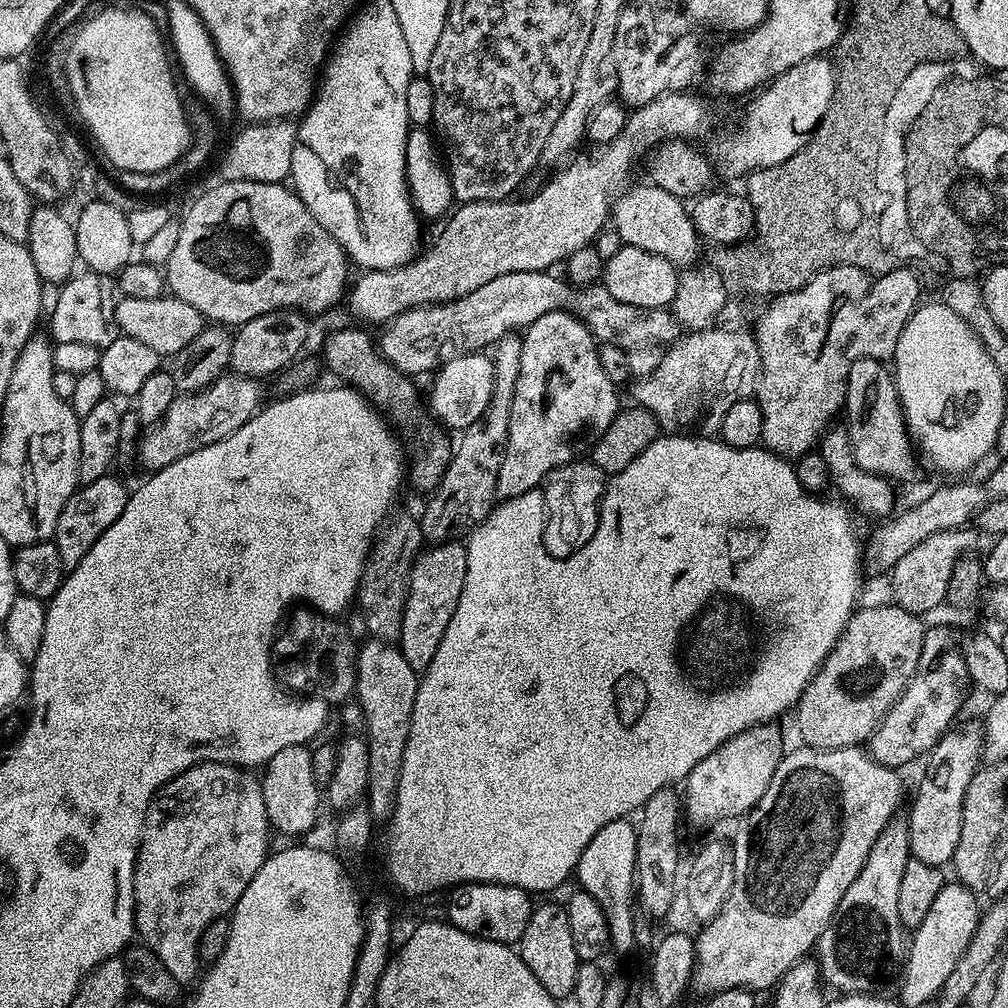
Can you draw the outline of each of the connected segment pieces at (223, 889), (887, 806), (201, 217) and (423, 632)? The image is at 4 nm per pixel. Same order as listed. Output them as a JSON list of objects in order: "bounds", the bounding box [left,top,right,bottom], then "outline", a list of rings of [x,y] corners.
[{"bounds":[134,764,270,986],"outline":[[[195,764],[160,787],[152,807],[144,816],[140,851],[136,854],[134,870],[136,932],[152,953],[160,957],[162,966],[170,970],[170,974],[181,986],[187,986],[188,983],[191,985],[201,971],[198,942],[202,930],[206,930],[210,922],[231,913],[254,873],[270,855],[266,802],[262,802],[260,780],[252,776],[255,775],[239,764]]]},{"bounds":[691,746,904,994],"outline":[[[800,746],[797,752],[789,751],[780,757],[780,765],[774,770],[774,778],[762,794],[762,798],[756,803],[756,807],[739,821],[736,828],[736,837],[731,837],[730,843],[734,850],[734,886],[730,890],[730,898],[722,906],[722,910],[712,920],[703,925],[700,936],[695,937],[696,941],[696,970],[692,974],[691,987],[697,988],[703,994],[721,992],[731,988],[768,988],[779,984],[782,977],[794,967],[800,960],[805,959],[815,949],[816,943],[820,941],[822,930],[830,922],[834,910],[838,910],[838,902],[842,902],[842,894],[850,890],[850,882],[858,878],[858,870],[866,862],[870,854],[870,846],[882,834],[882,830],[897,815],[900,808],[900,799],[904,796],[904,784],[900,781],[901,773],[895,768],[888,768],[885,764],[879,764],[863,747],[839,748],[838,750],[824,750],[823,748],[809,748]]]},{"bounds":[166,180,350,326],"outline":[[[225,180],[223,182],[216,182],[216,185],[214,185],[209,192],[202,193],[201,196],[189,206],[188,213],[186,213],[185,216],[182,216],[182,219],[180,220],[178,243],[174,245],[174,254],[170,254],[170,258],[168,259],[166,265],[166,284],[170,289],[171,295],[178,297],[178,299],[182,302],[190,302],[190,306],[194,306],[194,310],[198,310],[201,316],[204,317],[205,321],[215,322],[220,326],[239,326],[245,324],[246,322],[250,322],[250,318],[258,318],[262,314],[270,314],[271,312],[275,312],[277,308],[290,308],[305,314],[313,314],[312,312],[324,312],[327,310],[327,308],[334,307],[339,300],[341,303],[341,301],[345,299],[346,289],[350,284],[350,276],[348,280],[348,268],[350,269],[350,261],[344,254],[344,248],[335,238],[330,235],[329,232],[327,232],[326,229],[324,229],[324,227],[321,226],[321,224],[319,224],[319,222],[316,221],[314,214],[310,214],[310,210],[304,205],[304,203],[301,202],[295,191],[293,191],[291,187],[284,187],[288,186],[285,186],[283,183],[267,184],[266,182],[230,182],[229,180]]]},{"bounds":[398,542,468,674],"outline":[[[460,542],[425,547],[412,563],[398,647],[406,662],[410,662],[410,666],[417,674],[423,673],[430,666],[430,662],[434,662],[438,642],[442,642],[442,634],[446,634],[450,618],[454,618],[458,598],[462,598],[467,565],[468,550]]]}]

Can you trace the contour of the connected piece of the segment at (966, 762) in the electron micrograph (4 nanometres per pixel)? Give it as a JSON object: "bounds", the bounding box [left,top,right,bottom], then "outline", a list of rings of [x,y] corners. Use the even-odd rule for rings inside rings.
{"bounds":[906,719,984,865],"outline":[[[979,719],[968,720],[964,725],[953,726],[941,738],[926,757],[928,765],[924,777],[916,788],[912,809],[906,813],[910,856],[927,864],[947,865],[954,850],[958,850],[958,834],[962,834],[962,802],[966,798],[966,786],[981,767],[984,751],[984,730]]]}

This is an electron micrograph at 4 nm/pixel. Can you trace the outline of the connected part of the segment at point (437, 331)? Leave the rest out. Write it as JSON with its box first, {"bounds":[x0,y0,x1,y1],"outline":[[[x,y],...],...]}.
{"bounds":[376,270,682,375],"outline":[[[546,270],[507,272],[460,299],[403,311],[381,329],[380,340],[378,336],[376,342],[378,350],[404,375],[431,373],[446,360],[489,349],[512,331],[556,311],[577,315],[599,343],[625,350],[644,344],[666,346],[681,337],[682,328],[669,309],[630,306],[614,298],[603,284],[576,287],[552,274]]]}

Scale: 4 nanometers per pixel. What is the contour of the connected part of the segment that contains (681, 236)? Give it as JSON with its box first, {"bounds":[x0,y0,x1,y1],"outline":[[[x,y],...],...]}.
{"bounds":[610,182,702,266],"outline":[[[651,182],[630,188],[613,203],[610,209],[610,224],[611,227],[616,227],[616,232],[620,235],[619,243],[629,244],[638,250],[646,250],[650,254],[658,254],[677,266],[695,265],[702,240],[692,222],[685,201]]]}

